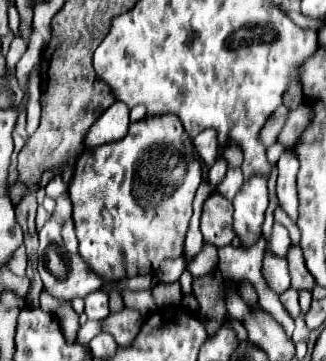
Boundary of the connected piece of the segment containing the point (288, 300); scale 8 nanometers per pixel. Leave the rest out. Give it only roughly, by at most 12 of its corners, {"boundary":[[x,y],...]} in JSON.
{"boundary":[[288,288],[280,302],[292,318],[300,314],[298,292]]}

